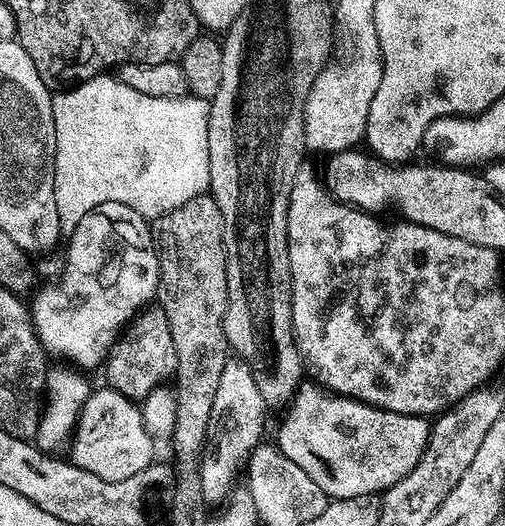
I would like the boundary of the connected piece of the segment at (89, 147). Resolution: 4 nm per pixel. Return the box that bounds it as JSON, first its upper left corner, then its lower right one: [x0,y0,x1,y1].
[52,74,210,234]

